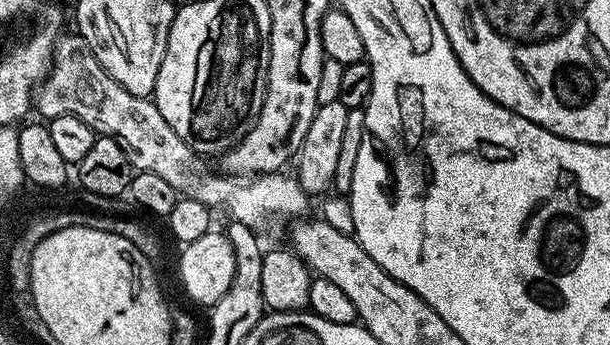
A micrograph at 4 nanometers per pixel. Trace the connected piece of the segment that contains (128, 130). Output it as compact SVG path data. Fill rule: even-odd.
M77 32L68 34L59 37L50 74L36 91L36 110L43 114L43 119L76 116L76 120L84 120L95 135L116 140L116 144L124 148L135 171L156 172L156 176L168 180L181 197L200 200L200 204L211 208L219 206L231 214L229 217L233 221L248 224L253 230L278 230L309 211L306 209L312 202L311 195L304 192L293 173L260 174L249 178L236 178L222 172L209 174L202 163L205 161L196 156L176 132L172 132L172 124L160 116L160 108L153 100L132 96L128 88L116 84L116 80L104 72L82 35Z

